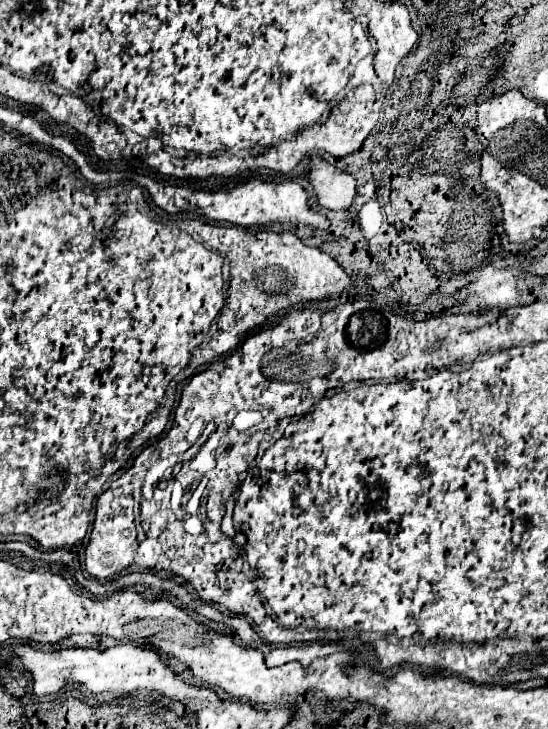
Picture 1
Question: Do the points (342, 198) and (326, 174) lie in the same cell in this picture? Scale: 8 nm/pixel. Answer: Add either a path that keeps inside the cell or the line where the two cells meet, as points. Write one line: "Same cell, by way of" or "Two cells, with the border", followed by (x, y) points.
Same cell, by way of (328, 189)

